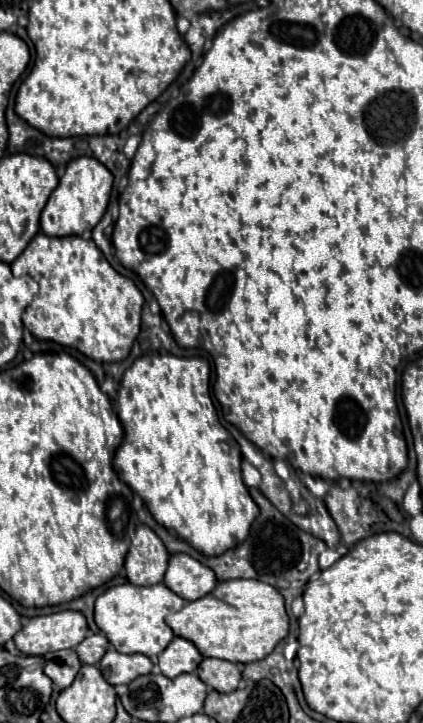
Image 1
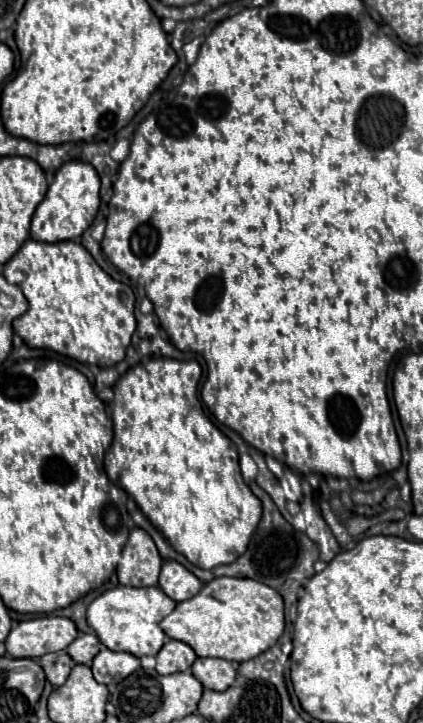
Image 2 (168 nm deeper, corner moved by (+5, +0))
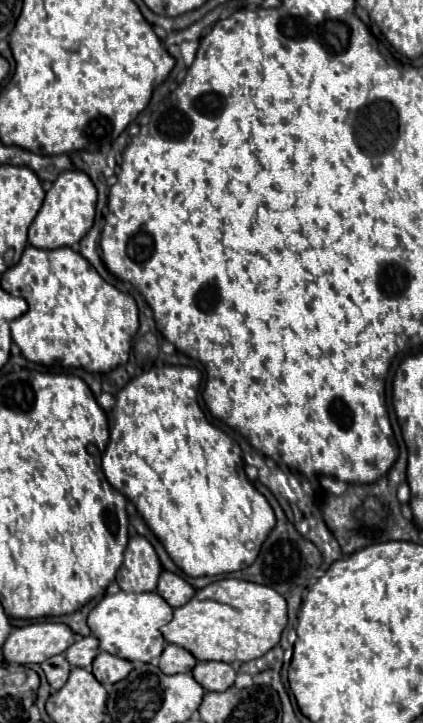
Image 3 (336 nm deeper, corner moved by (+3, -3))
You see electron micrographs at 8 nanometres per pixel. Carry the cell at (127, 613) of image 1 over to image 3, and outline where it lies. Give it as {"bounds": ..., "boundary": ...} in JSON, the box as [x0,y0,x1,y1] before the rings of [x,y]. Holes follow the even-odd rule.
{"bounds":[88,590,172,662],"boundary":[[[120,590],[112,596],[104,596],[96,604],[96,608],[92,608],[88,616],[88,626],[92,634],[100,640],[100,650],[126,658],[130,662],[150,662],[152,658],[158,658],[166,646],[160,628],[172,620],[172,612],[172,606],[156,592],[134,594]]]}

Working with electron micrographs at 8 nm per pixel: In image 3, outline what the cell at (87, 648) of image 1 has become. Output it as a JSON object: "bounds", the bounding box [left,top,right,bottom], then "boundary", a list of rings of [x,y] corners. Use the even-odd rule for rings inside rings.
{"bounds":[66,636,98,668],"boundary":[[[86,636],[86,638],[78,638],[68,650],[66,650],[66,660],[72,666],[80,666],[80,668],[90,668],[92,660],[98,654],[98,640],[94,636]]]}

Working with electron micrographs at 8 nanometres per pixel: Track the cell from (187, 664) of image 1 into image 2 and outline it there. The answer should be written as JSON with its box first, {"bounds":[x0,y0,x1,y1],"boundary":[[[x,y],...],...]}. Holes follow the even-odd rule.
{"bounds":[156,639,196,675],"boundary":[[[170,639],[160,653],[156,655],[156,671],[160,675],[172,675],[178,671],[188,671],[192,667],[196,659],[196,653],[192,651],[192,647],[188,647],[182,641],[174,641]]]}

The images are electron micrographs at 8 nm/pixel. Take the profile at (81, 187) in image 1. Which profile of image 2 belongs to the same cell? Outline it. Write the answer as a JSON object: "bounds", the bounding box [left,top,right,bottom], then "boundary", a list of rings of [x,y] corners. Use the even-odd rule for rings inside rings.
{"bounds":[30,161,100,243],"boundary":[[[68,161],[66,165],[62,165],[52,185],[48,187],[44,201],[36,207],[36,213],[32,217],[30,237],[34,241],[44,241],[44,243],[78,239],[92,225],[98,213],[98,205],[100,205],[98,191],[100,191],[100,179],[90,163]]]}

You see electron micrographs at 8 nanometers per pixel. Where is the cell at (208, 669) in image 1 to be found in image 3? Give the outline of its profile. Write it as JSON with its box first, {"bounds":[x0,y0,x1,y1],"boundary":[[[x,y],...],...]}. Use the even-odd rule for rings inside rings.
{"bounds":[192,662,236,692],"boundary":[[[198,662],[192,674],[196,682],[208,692],[224,692],[236,680],[234,668],[226,662]]]}

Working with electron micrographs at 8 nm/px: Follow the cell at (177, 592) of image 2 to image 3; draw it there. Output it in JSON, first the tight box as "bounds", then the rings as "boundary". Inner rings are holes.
{"bounds":[156,570,196,608],"boundary":[[[164,570],[164,572],[160,574],[156,592],[158,592],[172,608],[178,608],[178,606],[184,606],[184,604],[194,596],[196,590],[194,590],[192,584],[188,584],[188,582],[186,582],[184,578],[180,578],[178,574]]]}

